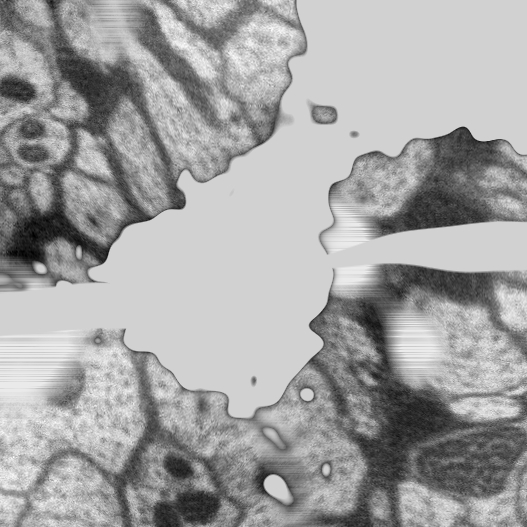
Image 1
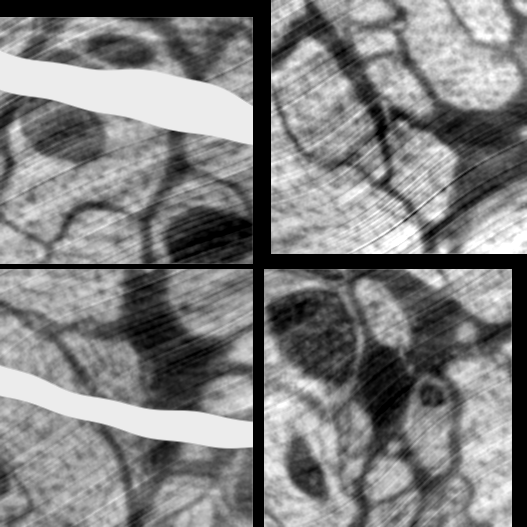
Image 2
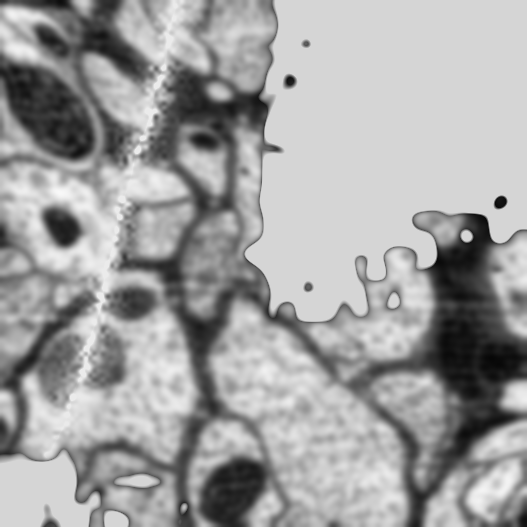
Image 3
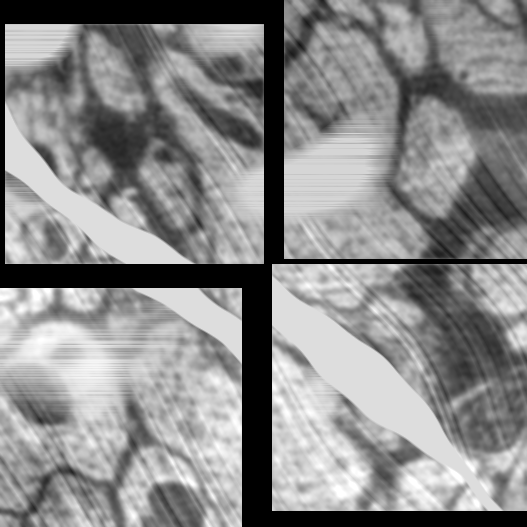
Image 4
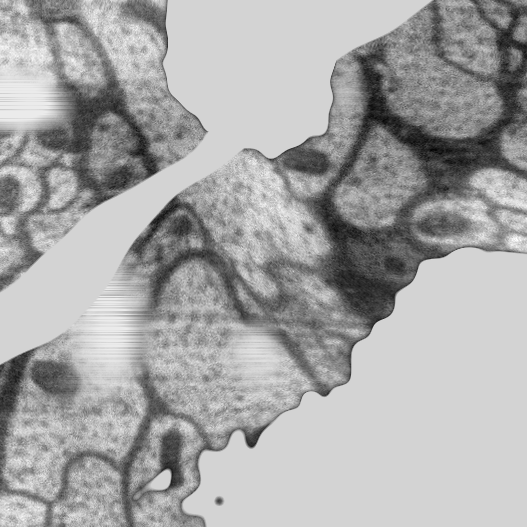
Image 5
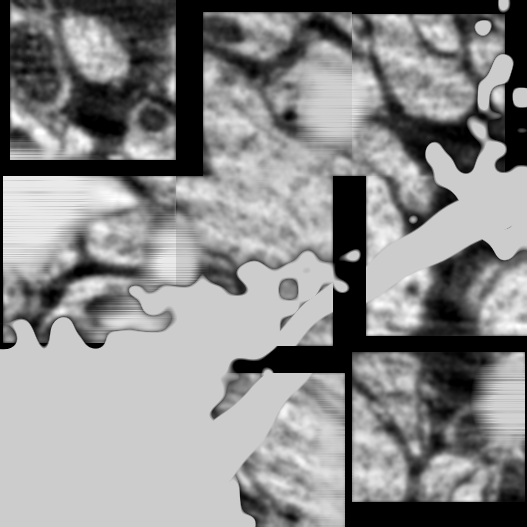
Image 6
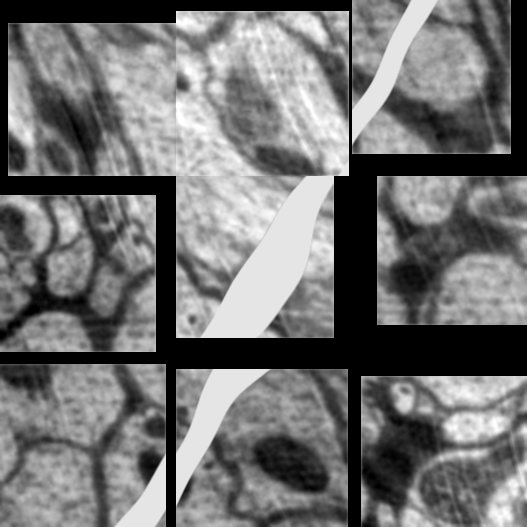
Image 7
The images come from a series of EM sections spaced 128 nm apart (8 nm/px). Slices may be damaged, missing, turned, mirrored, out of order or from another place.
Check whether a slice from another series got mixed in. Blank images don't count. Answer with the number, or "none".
none

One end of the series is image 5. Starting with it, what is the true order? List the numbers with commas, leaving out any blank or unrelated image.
5, 7, 1, 4, 6, 2, 3

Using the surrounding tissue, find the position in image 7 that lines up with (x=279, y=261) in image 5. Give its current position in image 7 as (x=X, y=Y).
(x=216, y=219)

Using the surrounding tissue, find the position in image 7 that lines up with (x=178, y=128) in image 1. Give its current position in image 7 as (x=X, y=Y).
(x=163, y=132)

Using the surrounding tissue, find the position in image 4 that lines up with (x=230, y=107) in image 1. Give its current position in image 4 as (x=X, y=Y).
(x=256, y=123)

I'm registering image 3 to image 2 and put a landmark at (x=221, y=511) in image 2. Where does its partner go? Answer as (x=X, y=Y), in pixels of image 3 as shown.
(x=509, y=476)

